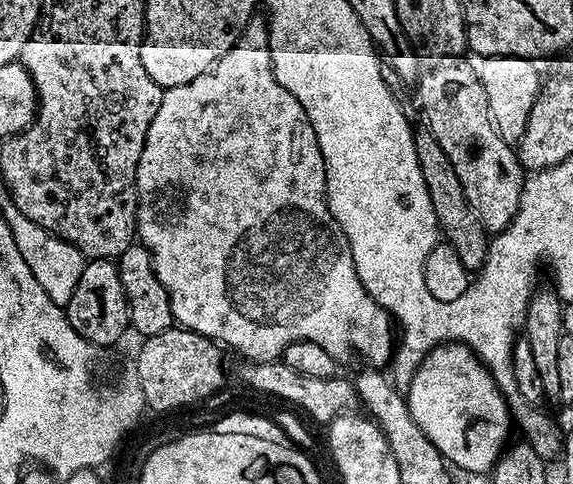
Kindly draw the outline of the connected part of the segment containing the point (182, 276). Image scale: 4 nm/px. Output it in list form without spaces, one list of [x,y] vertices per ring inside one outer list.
[[[253,16],[247,23],[245,30],[241,32],[239,40],[231,47],[231,51],[224,53],[209,69],[204,69],[202,73],[195,75],[195,79],[191,79],[191,83],[183,83],[179,87],[171,87],[162,92],[159,111],[155,111],[155,119],[151,119],[151,127],[147,127],[147,139],[143,147],[143,155],[139,155],[139,171],[137,172],[137,237],[140,244],[145,245],[151,255],[155,275],[159,275],[159,283],[163,283],[163,287],[167,287],[167,295],[171,299],[173,320],[180,328],[195,331],[199,335],[209,337],[211,340],[220,343],[222,346],[228,347],[230,345],[231,348],[238,349],[243,356],[249,357],[245,359],[253,363],[278,360],[284,354],[285,349],[291,347],[291,343],[296,341],[306,341],[323,347],[323,351],[327,351],[327,355],[331,355],[338,363],[344,362],[344,357],[349,357],[352,353],[358,353],[365,360],[364,364],[369,367],[385,367],[392,362],[395,352],[394,322],[391,320],[389,312],[379,303],[375,303],[375,299],[371,299],[371,295],[363,287],[363,283],[355,271],[355,259],[351,251],[351,243],[347,243],[347,235],[343,235],[343,227],[339,227],[335,215],[331,215],[329,200],[325,194],[325,160],[321,154],[317,136],[303,111],[303,107],[299,103],[299,99],[295,99],[295,95],[291,95],[291,91],[287,91],[287,87],[283,87],[275,79],[271,67],[271,55],[269,54],[269,27],[264,16]]]

